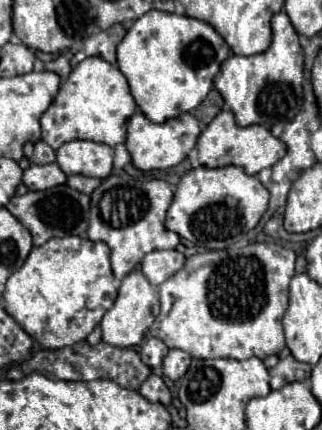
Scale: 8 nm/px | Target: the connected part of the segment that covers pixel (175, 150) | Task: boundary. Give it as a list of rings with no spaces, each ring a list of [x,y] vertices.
[[[135,112],[127,124],[127,140],[125,146],[131,154],[131,162],[135,168],[147,172],[147,170],[165,170],[171,166],[177,166],[181,160],[185,160],[187,152],[195,148],[195,142],[201,134],[199,120],[193,114],[181,114],[177,118],[171,118],[163,124],[155,124],[145,118],[143,112]]]

